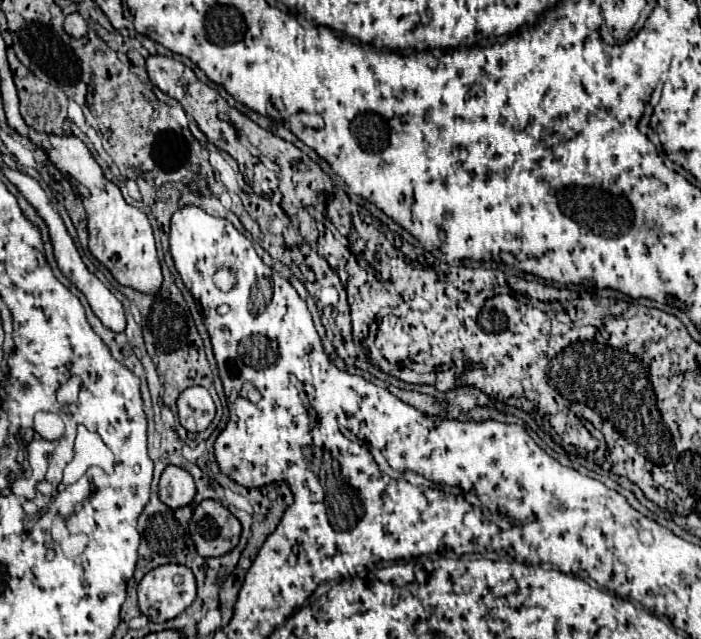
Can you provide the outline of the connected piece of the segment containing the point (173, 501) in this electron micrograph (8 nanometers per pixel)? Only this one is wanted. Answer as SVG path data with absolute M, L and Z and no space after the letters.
M169 465L159 481L159 497L171 509L187 507L195 497L193 477L185 469Z

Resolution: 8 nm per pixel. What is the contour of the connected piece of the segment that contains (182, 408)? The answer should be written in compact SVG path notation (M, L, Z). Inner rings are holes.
M195 385L193 389L185 389L177 399L179 421L189 433L205 431L215 417L215 403L205 387Z

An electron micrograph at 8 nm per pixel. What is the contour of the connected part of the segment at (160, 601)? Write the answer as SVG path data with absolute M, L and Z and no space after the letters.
M171 563L149 571L137 587L139 609L149 621L155 623L163 623L167 619L181 615L195 601L195 595L197 595L197 585L193 573L185 565L171 565Z

